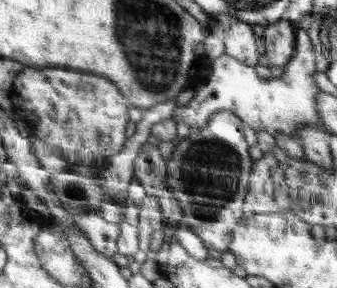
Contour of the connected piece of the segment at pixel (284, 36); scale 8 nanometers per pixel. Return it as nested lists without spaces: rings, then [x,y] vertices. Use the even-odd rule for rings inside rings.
[[[282,18],[280,22],[273,23],[265,29],[263,43],[265,43],[265,54],[270,67],[286,67],[295,55],[296,38],[295,25]]]

